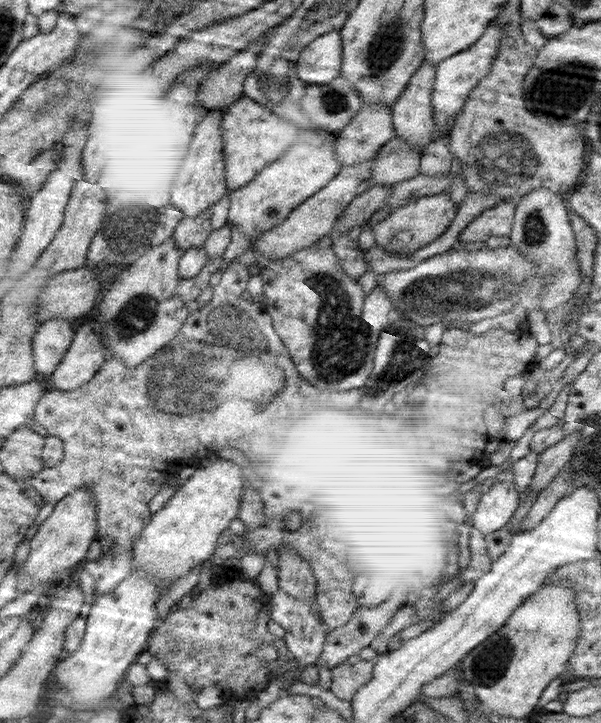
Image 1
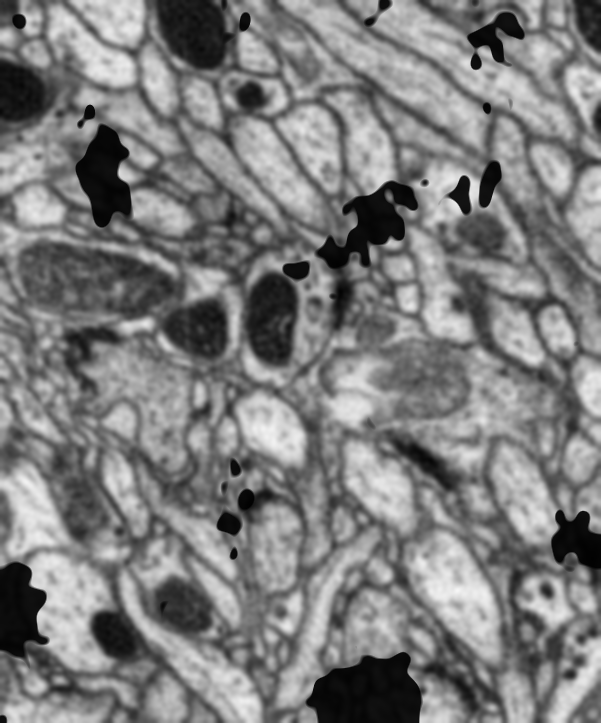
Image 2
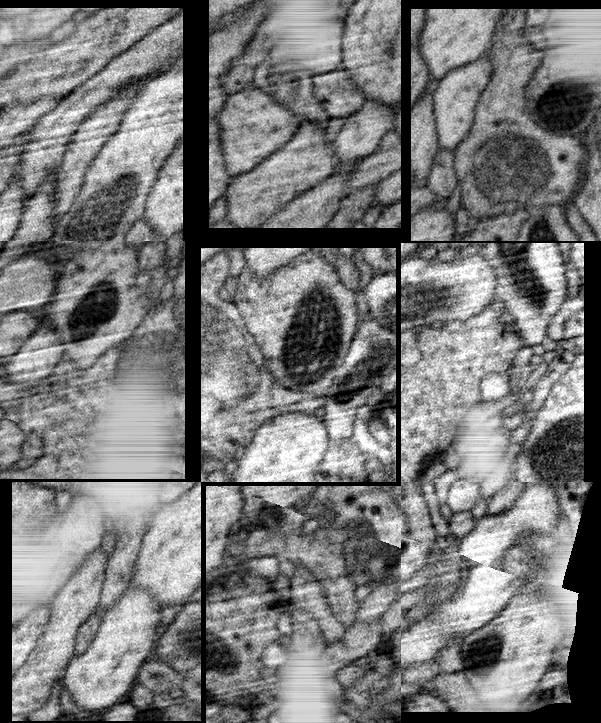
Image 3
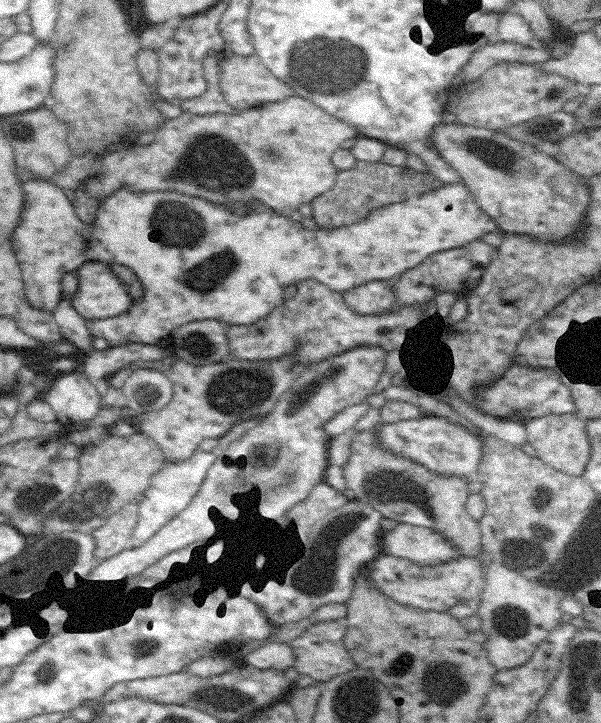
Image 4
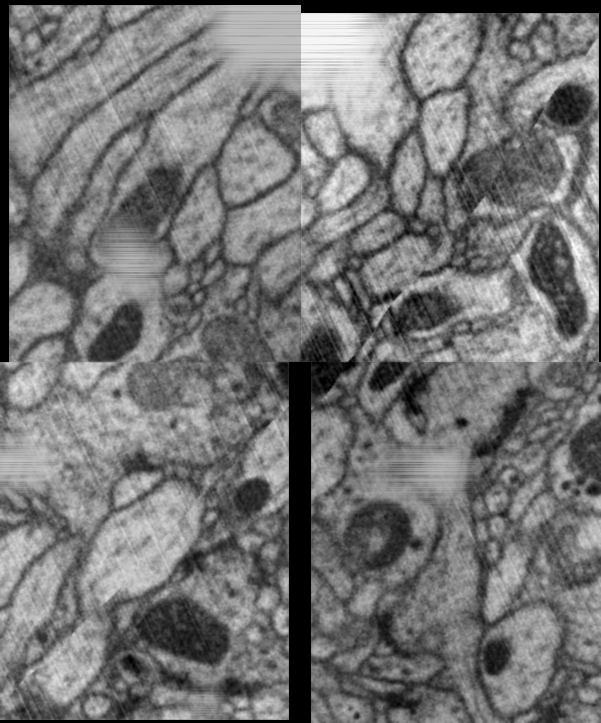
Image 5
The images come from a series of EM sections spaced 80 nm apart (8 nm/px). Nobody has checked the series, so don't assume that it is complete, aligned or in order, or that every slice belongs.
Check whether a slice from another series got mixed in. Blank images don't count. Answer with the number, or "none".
4

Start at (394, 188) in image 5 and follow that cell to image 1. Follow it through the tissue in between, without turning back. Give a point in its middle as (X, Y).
(412, 113)

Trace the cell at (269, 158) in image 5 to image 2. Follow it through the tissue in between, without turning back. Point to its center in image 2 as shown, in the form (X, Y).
(313, 134)

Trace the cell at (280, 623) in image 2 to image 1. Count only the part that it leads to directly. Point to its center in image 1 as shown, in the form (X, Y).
(304, 638)

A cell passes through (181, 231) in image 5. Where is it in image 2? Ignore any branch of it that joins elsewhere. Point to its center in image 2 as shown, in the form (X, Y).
(369, 153)

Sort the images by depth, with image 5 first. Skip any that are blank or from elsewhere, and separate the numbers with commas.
5, 3, 1, 2

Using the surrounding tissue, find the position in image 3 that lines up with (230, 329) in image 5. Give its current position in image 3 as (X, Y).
(213, 317)

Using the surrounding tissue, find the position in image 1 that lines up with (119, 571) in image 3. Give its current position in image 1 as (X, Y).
(105, 575)

